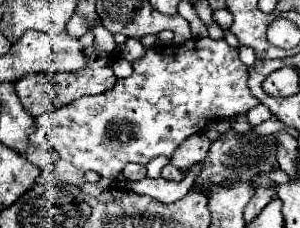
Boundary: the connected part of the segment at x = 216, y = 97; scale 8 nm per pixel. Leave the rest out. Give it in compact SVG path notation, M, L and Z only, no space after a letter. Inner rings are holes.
M211 37L189 39L189 41L183 43L183 45L157 45L157 47L147 49L141 59L133 61L133 73L131 73L129 77L125 77L125 79L117 79L117 83L115 83L115 87L113 87L111 91L105 91L105 93L93 95L93 97L79 97L79 99L75 99L73 103L69 103L69 105L65 105L65 107L61 107L61 109L55 109L55 111L51 111L51 113L41 115L39 119L35 119L35 121L37 121L37 131L31 135L31 143L37 145L37 147L41 147L41 149L53 149L53 151L57 151L61 159L73 163L73 165L75 165L77 169L81 169L81 171L95 171L95 173L99 173L103 179L115 179L115 177L123 171L123 167L125 167L127 163L147 165L147 163L149 163L153 157L157 157L157 155L167 155L167 157L171 157L173 151L175 151L187 137L191 137L193 133L203 131L203 129L207 127L207 123L211 123L211 121L215 121L215 119L219 119L219 117L235 117L235 115L247 113L249 109L253 109L253 107L257 107L257 105L259 105L259 101L251 95L251 91L249 91L249 87L247 87L247 67L241 63L237 49L229 47L225 39L219 39L219 41L213 41Z

